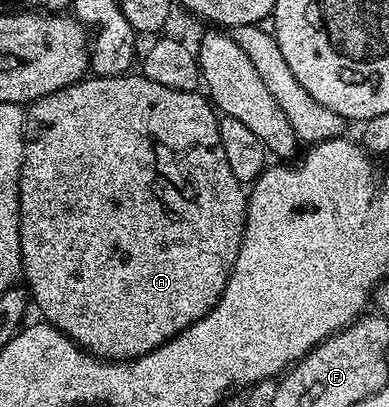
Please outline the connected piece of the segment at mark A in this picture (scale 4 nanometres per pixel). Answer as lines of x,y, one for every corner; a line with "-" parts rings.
125,73
123,75
98,75
85,77
79,83
72,83
68,87
58,89
46,97
37,99
26,111
24,125
25,141
24,156
20,162
20,265
22,268
22,279
30,292
30,299
33,304
40,306
43,322
59,329
63,335
70,337
76,342
76,346
87,351
88,354
98,359
109,361
127,361
140,359
146,353
158,349
168,339
173,339
180,331
185,331
191,323
197,323
201,317
222,297
226,289
226,281
229,273
232,272
234,261
240,252
242,237
244,236
244,222
248,216
248,195
245,184
234,177
230,164
226,161
226,153
222,149
222,137
220,136
220,119
214,110
213,104
200,91
179,91
178,89
166,89
166,85
158,85
158,81
150,81
143,73

